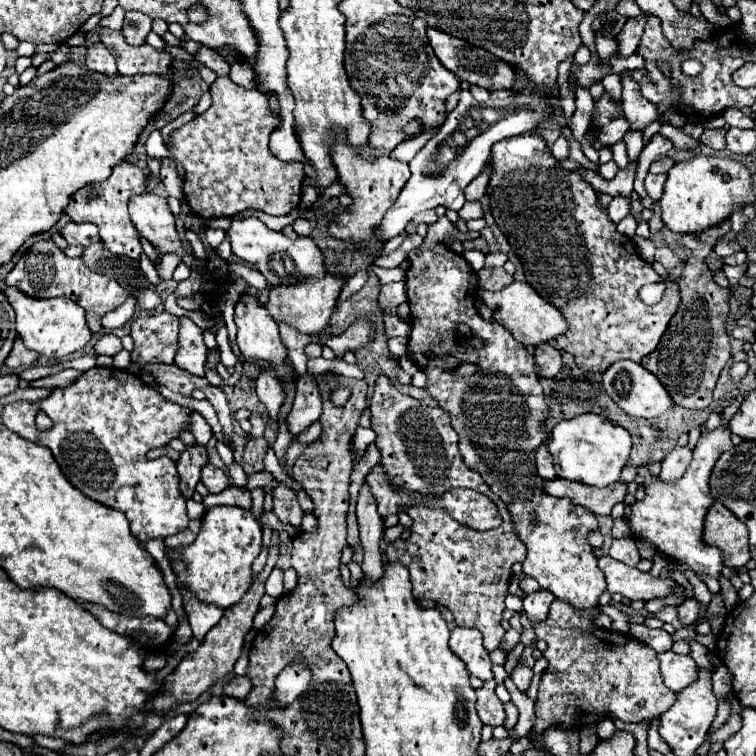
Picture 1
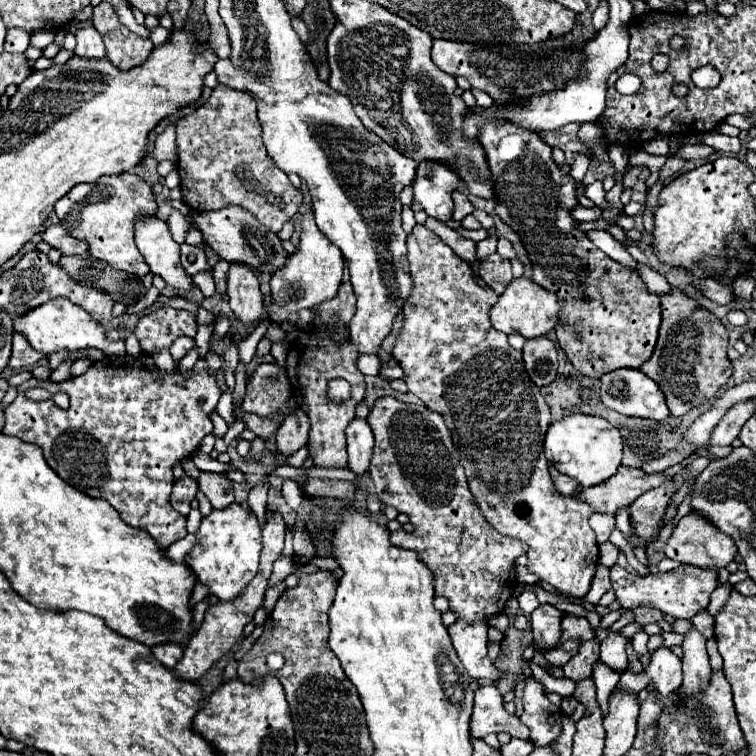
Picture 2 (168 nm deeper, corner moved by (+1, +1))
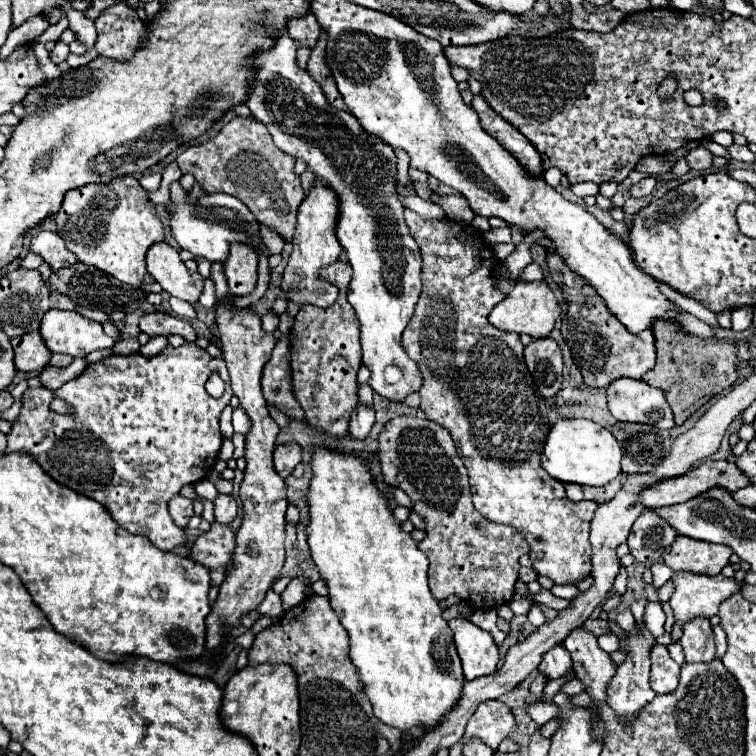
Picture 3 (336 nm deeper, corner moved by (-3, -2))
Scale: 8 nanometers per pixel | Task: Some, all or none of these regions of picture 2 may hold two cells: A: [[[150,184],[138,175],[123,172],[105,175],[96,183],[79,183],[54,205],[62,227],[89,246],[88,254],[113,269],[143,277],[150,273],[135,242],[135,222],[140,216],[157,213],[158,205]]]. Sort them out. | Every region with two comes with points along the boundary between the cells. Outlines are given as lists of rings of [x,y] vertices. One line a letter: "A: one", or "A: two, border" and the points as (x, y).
A: one

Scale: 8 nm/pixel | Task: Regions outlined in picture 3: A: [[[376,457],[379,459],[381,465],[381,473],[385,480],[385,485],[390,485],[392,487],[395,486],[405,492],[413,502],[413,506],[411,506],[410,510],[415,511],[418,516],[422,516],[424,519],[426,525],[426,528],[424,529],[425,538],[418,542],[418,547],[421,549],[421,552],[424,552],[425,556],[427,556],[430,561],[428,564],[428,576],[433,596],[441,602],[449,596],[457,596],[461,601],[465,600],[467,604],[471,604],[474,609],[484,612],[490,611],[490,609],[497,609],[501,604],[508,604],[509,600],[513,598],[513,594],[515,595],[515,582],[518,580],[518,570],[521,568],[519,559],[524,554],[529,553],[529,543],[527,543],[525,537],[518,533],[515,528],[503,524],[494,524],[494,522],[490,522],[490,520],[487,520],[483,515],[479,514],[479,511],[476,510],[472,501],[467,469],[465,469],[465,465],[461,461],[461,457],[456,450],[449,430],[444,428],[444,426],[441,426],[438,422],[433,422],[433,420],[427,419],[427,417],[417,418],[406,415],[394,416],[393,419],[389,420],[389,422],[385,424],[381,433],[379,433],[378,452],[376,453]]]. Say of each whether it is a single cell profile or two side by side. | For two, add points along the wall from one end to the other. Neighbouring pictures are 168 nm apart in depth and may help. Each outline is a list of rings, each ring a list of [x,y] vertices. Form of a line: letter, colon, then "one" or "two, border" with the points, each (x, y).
A: one

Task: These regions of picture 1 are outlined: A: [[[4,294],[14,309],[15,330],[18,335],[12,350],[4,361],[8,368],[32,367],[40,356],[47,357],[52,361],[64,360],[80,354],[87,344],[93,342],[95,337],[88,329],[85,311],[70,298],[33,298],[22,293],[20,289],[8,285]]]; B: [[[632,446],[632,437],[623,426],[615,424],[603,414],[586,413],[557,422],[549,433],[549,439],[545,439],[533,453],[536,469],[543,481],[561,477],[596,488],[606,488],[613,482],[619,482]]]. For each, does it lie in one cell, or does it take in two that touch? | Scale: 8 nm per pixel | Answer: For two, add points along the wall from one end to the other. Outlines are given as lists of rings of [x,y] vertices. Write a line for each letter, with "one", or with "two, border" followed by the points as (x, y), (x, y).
A: two, border (18, 337), (29, 349), (33, 349), (40, 355)
B: two, border (549, 439), (547, 449), (552, 458), (557, 476)

